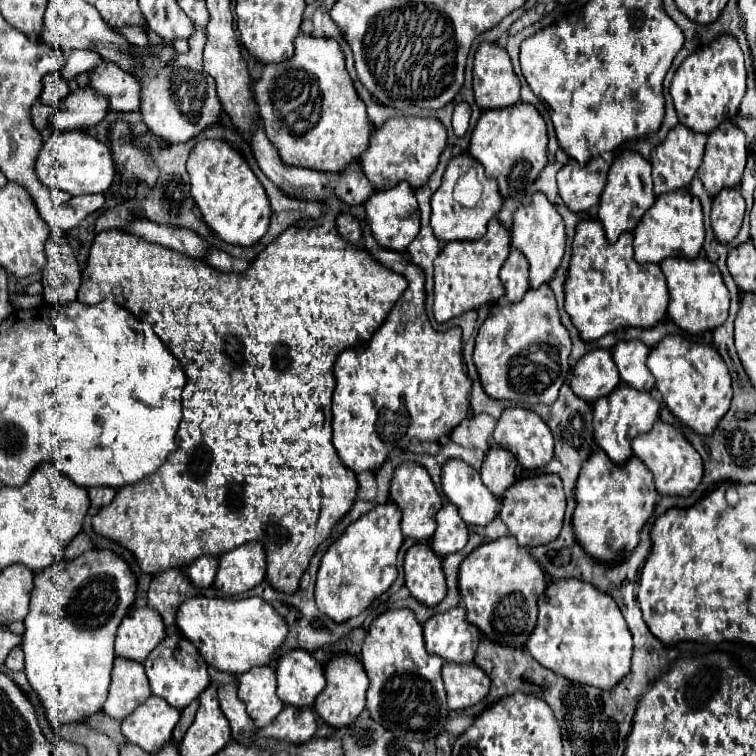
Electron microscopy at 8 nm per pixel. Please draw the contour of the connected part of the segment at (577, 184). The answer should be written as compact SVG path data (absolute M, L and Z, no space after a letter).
M603 158L581 166L577 160L569 160L557 174L559 196L571 212L585 212L597 206L601 190L605 188L609 164Z

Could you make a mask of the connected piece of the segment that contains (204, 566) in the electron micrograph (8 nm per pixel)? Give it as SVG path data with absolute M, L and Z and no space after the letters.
M201 556L189 566L187 576L195 586L205 588L205 586L213 584L217 568L219 568L219 558L217 556Z

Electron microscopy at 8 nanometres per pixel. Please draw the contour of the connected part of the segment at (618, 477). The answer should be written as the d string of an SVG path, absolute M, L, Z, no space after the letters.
M595 450L585 460L575 486L577 508L573 512L573 530L577 542L591 558L603 564L623 562L639 544L639 532L653 514L655 500L653 478L639 458L631 456L625 464L617 466L603 450Z

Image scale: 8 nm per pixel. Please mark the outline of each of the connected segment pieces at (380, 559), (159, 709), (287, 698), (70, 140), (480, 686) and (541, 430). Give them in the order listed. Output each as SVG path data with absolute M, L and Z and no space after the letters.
M393 502L377 504L371 512L351 522L321 558L315 582L317 608L337 624L359 616L397 580L395 560L401 544L401 510Z
M149 696L135 712L131 712L123 720L121 730L129 742L153 754L171 740L171 732L179 718L181 712L169 706L167 700L159 696Z
M291 648L277 660L277 696L285 704L313 706L317 694L325 688L323 668L303 648Z
M73 130L69 134L51 134L45 140L37 156L37 176L51 190L57 188L69 192L71 196L79 196L109 190L117 178L117 168L109 146L81 130Z
M445 662L441 674L443 674L445 690L447 690L449 710L471 708L489 694L491 680L473 662L471 664Z
M505 408L501 418L497 420L497 426L493 430L493 442L505 450L509 450L521 468L543 468L553 458L553 434L549 426L531 410L525 408Z

